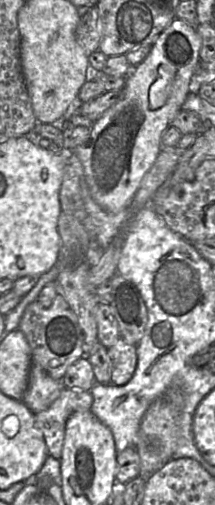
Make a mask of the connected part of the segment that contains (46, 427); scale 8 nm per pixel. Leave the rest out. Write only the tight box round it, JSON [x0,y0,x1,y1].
[35,388,92,456]

